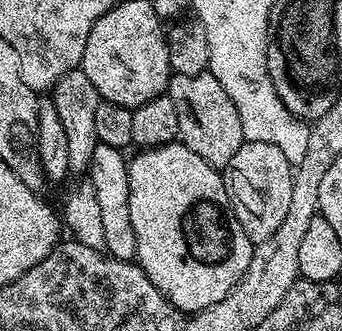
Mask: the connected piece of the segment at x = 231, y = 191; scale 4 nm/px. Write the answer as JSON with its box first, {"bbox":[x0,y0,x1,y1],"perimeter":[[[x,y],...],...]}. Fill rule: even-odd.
{"bbox":[222,141,294,244],"perimeter":[[[245,141],[244,146],[234,152],[234,160],[223,167],[222,177],[232,217],[252,243],[259,244],[274,236],[274,232],[278,232],[278,224],[286,220],[293,173],[294,167],[278,148],[274,148],[274,144],[261,142]]]}

